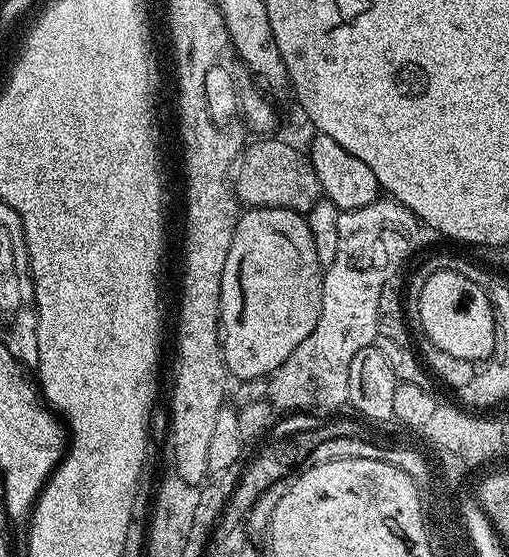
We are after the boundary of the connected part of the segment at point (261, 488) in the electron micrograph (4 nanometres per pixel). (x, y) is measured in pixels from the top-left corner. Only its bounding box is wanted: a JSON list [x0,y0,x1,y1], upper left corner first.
[228,418,367,519]

